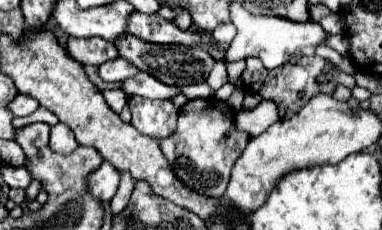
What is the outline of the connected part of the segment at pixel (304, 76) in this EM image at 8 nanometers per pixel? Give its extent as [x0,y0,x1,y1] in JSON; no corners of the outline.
[243,57,351,117]

